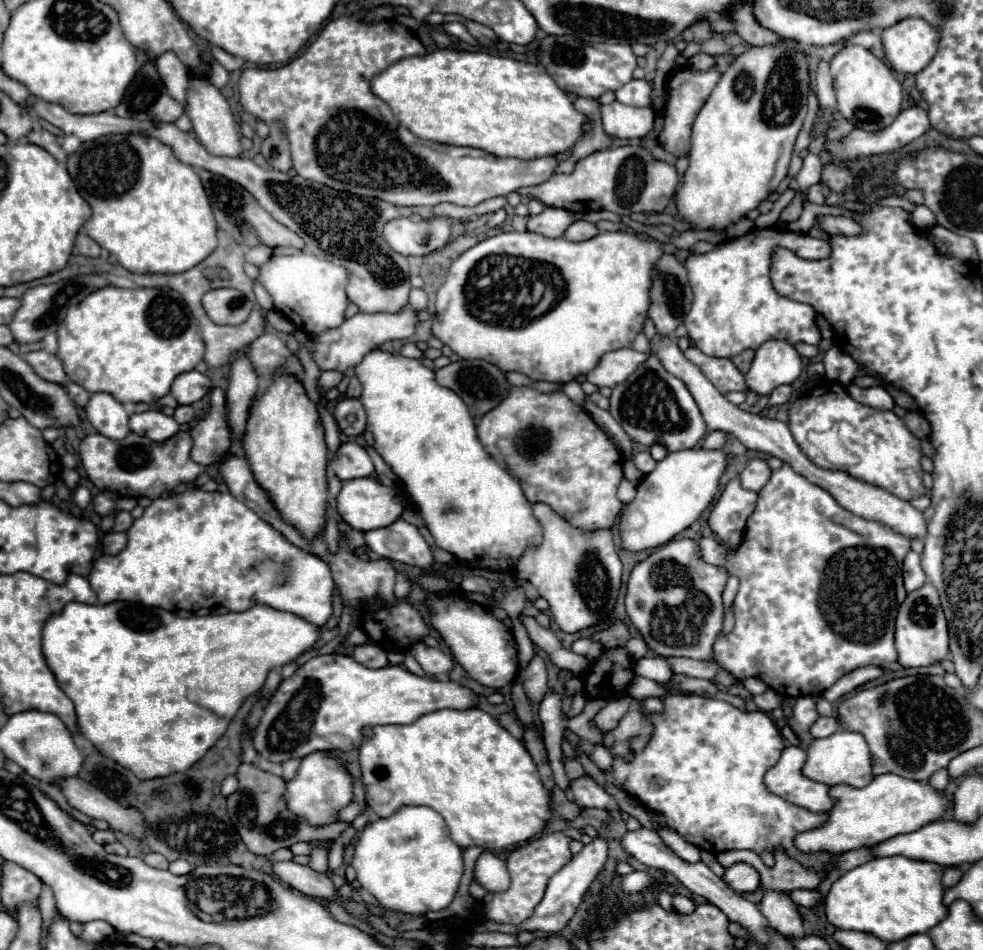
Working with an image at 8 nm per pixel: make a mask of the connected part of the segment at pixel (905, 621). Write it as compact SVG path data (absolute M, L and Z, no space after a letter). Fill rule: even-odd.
M928 582L910 592L896 616L896 650L898 664L904 668L932 666L948 658L948 622L944 618L936 588Z

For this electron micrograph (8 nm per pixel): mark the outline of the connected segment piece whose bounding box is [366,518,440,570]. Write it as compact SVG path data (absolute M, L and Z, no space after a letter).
M402 518L386 528L366 532L366 544L380 558L420 566L422 570L440 570L434 566L436 560L420 530Z

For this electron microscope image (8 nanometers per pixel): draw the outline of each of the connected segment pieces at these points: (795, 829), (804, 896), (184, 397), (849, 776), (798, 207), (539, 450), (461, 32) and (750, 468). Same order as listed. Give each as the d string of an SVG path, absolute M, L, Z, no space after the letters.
M668 694L662 704L664 710L650 716L650 724L654 730L648 744L640 752L636 752L630 762L614 756L612 768L604 772L608 786L624 790L628 796L634 796L634 800L644 808L664 816L668 828L676 830L686 842L698 846L700 850L708 850L712 854L726 850L754 850L756 854L784 850L792 860L808 870L814 870L822 878L826 876L826 870L836 868L836 854L804 854L794 846L796 834L820 828L822 824L826 824L828 814L794 806L788 800L772 794L764 784L766 770L770 770L778 762L784 750L784 742L776 724L764 712L742 712L728 702L700 694Z
M792 890L790 898L798 906L816 906L820 902L818 892L814 892L814 890Z
M198 370L180 374L170 386L170 394L176 398L178 404L194 404L200 398L204 398L208 390L210 390L210 378L200 374Z
M848 730L834 732L832 736L814 740L806 752L808 752L808 760L806 760L802 772L810 780L816 780L816 782L822 782L828 786L850 784L850 786L862 788L862 786L870 784L870 780L874 778L870 748L860 732L848 732Z
M798 192L796 194L796 198L782 210L782 214L780 214L780 220L782 222L796 222L798 218L800 218L800 212L802 212L802 200L804 200L804 196Z
M528 386L514 388L514 392L494 408L494 412L480 418L478 440L502 468L520 480L528 502L548 504L558 516L580 530L610 530L614 526L622 510L622 502L616 498L616 488L622 480L622 454L584 408L574 404L564 392L544 394Z
M452 22L452 24L442 24L442 28L444 28L450 36L456 36L458 40L462 40L462 42L466 42L466 44L472 44L472 46L482 48L482 44L480 44L474 36L470 36L470 34L466 32L464 24L460 24L460 22Z
M752 458L746 468L740 472L740 484L746 488L746 490L752 490L752 492L760 492L762 486L770 480L770 466L766 464L766 460L762 458Z

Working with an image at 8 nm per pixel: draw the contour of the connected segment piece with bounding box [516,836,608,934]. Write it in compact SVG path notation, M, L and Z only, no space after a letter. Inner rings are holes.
M594 838L588 846L584 846L558 874L554 874L548 882L548 888L546 888L546 894L542 898L542 902L536 906L534 914L530 918L526 918L524 922L520 922L516 926L516 934L524 932L524 930L540 930L540 932L546 932L546 934L552 934L552 932L560 932L568 920L574 916L576 908L580 906L582 902L582 896L586 894L586 890L590 888L592 880L598 876L598 872L602 870L604 862L608 858L608 846L602 838Z

